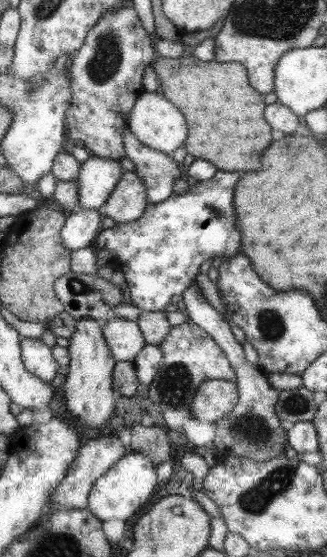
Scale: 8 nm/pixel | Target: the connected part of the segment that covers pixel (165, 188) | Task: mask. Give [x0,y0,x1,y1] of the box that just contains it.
[123,128,181,204]

